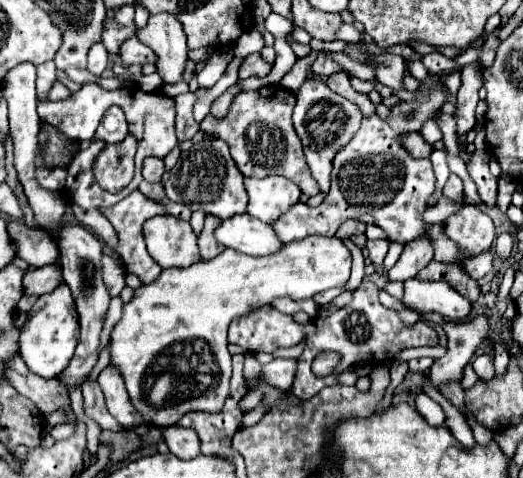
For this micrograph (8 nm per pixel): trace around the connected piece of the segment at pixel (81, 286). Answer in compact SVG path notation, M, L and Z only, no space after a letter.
M61 225L57 231L57 241L59 241L59 249L61 249L63 279L75 297L79 323L81 323L81 339L79 339L79 345L75 349L75 355L71 359L71 365L67 367L67 371L63 371L59 375L59 379L63 383L67 383L67 389L71 389L73 385L83 383L89 377L91 369L95 367L95 363L99 359L99 335L103 329L103 319L105 319L111 297L103 285L99 239L89 229L85 229L83 225Z

